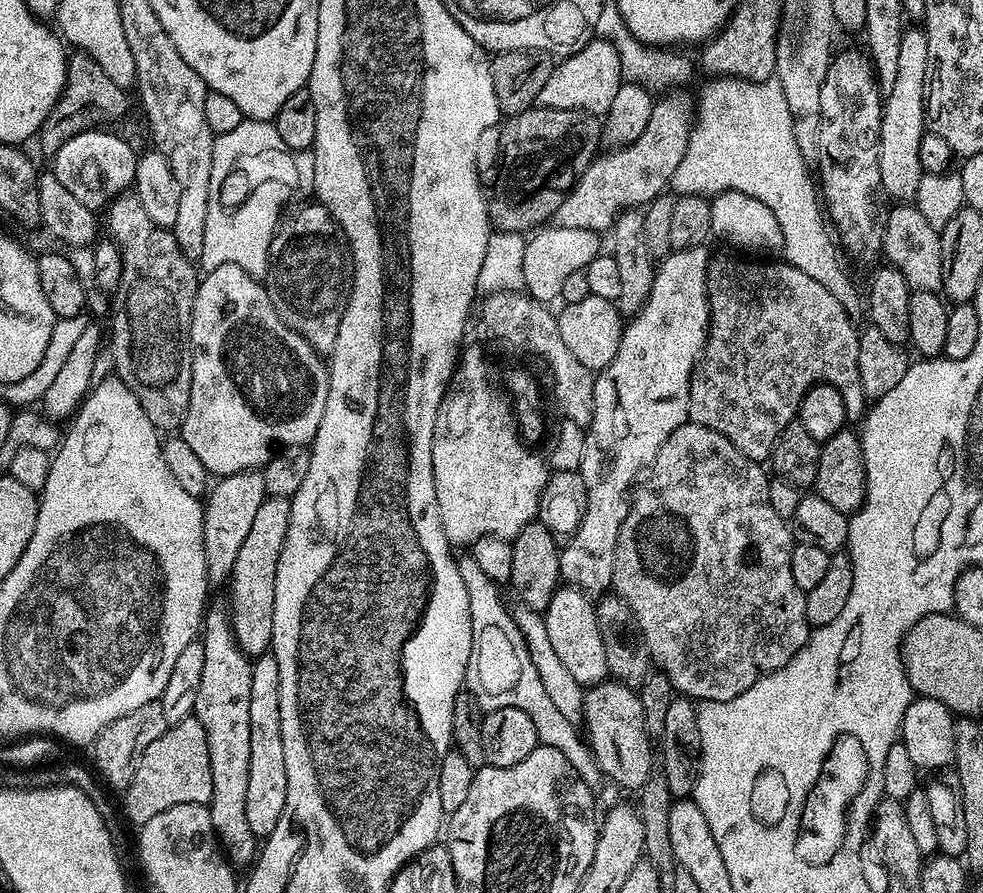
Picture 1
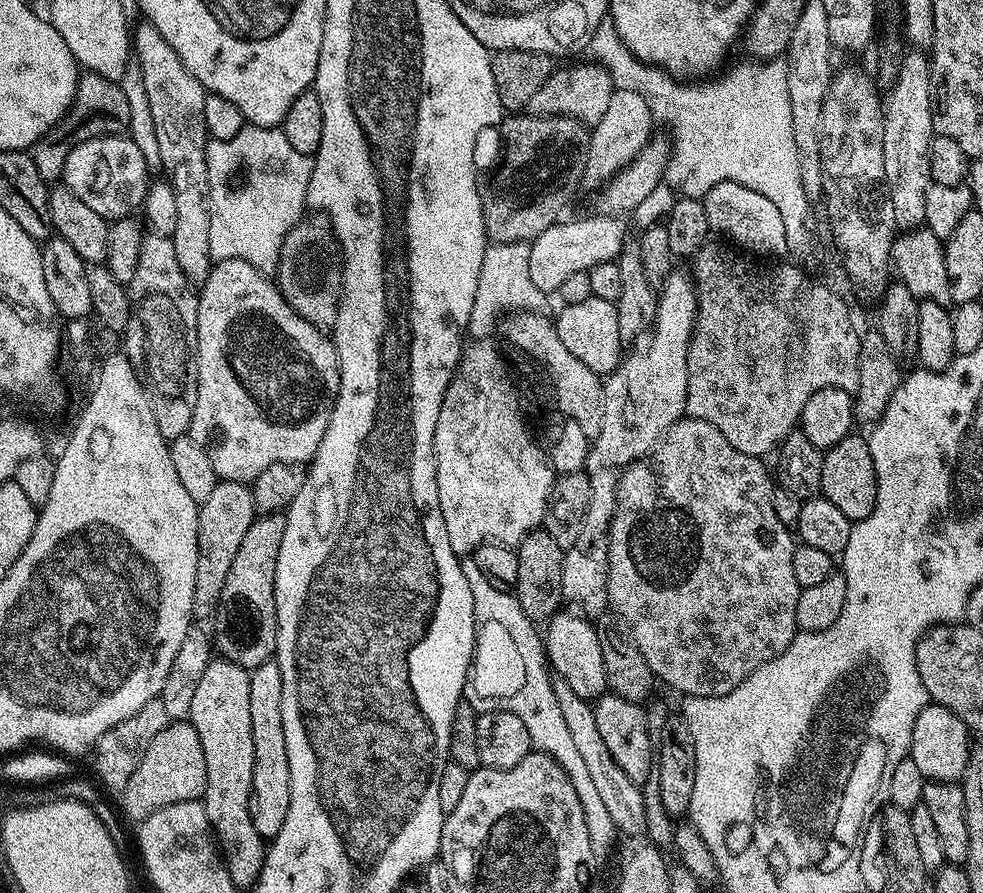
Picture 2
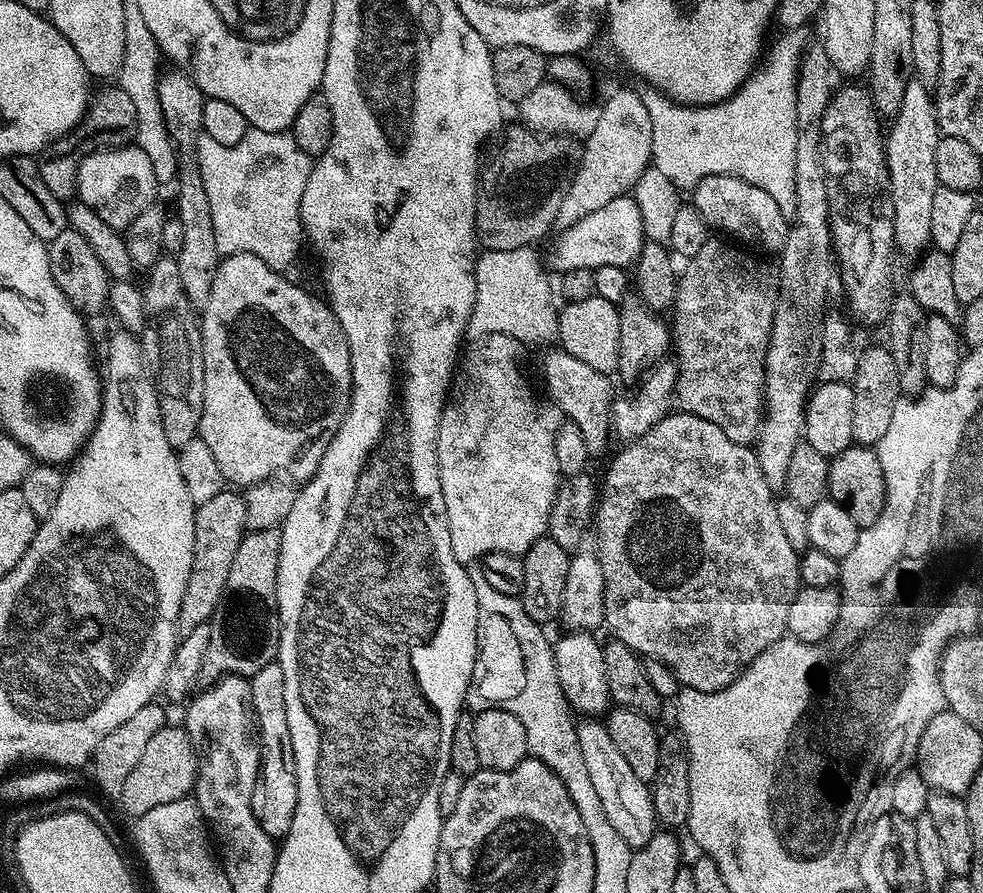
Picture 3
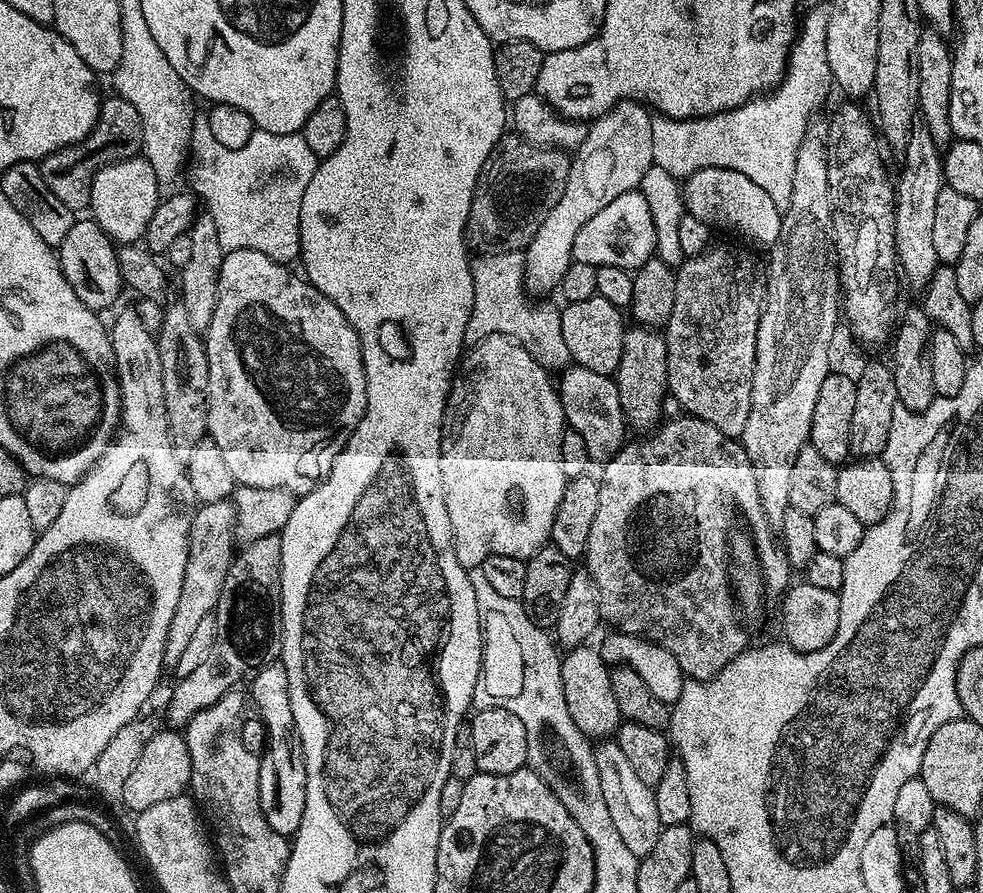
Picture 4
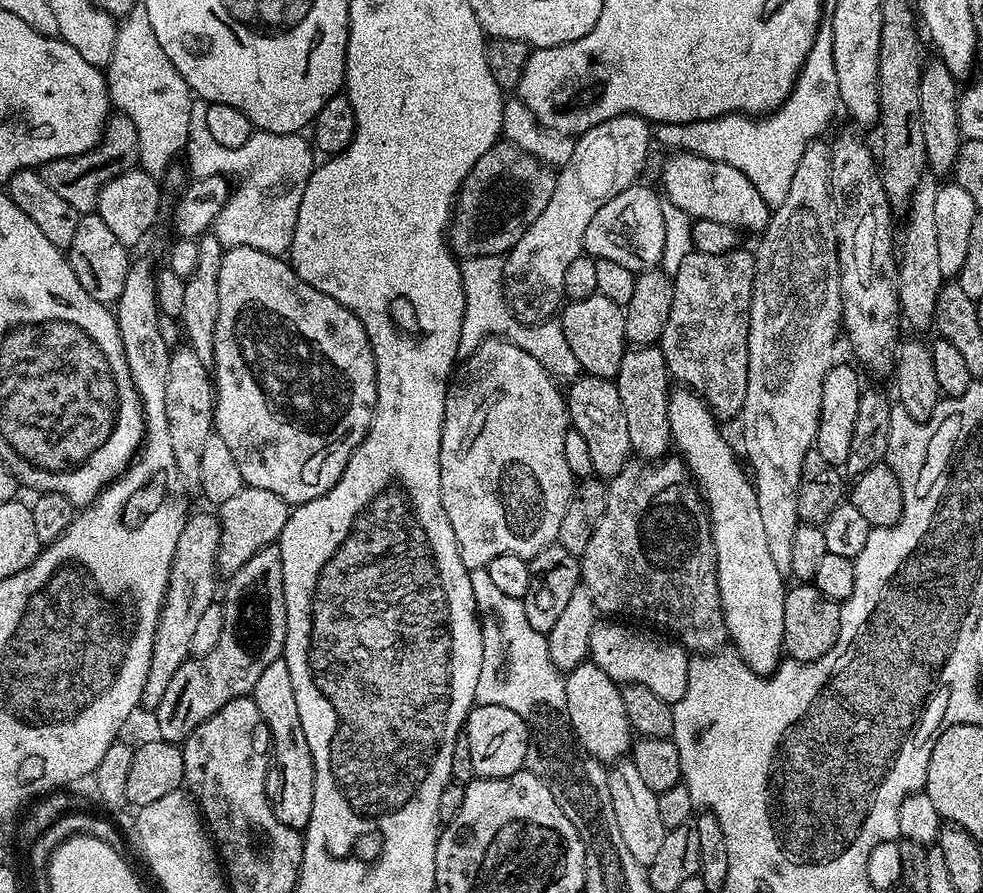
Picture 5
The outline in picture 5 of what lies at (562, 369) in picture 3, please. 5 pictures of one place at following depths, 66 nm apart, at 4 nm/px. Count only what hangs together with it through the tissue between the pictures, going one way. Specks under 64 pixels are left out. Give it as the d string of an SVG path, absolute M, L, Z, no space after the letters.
M584 374L571 381L567 387L568 418L574 431L586 438L593 473L597 477L604 476L603 478L617 476L630 463L633 450L630 430L626 426L626 414L622 410L622 398L618 398L615 379Z

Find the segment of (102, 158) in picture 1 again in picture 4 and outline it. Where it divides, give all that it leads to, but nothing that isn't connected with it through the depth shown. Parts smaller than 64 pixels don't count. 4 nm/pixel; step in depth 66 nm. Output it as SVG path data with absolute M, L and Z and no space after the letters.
M143 158L120 160L116 164L107 164L92 179L90 194L91 219L117 245L136 244L143 237L150 218L154 218L154 210L160 205L162 186L150 166Z

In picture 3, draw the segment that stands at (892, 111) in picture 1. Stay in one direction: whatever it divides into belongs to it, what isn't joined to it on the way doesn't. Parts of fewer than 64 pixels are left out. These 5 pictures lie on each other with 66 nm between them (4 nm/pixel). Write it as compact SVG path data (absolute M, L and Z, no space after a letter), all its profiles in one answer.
M914 78L906 86L906 95L902 97L902 106L891 117L892 129L887 129L884 142L884 156L888 160L888 177L890 178L890 194L894 202L894 248L897 253L905 252L912 256L923 253L929 247L930 217L934 203L934 194L940 187L938 174L934 168L934 150L938 150L938 142L942 135L940 127L936 125L936 106L933 93L929 85L919 78Z

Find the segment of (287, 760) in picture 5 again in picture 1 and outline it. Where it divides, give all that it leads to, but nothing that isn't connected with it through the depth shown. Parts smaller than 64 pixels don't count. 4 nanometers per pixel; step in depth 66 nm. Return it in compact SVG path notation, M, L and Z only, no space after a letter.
M271 650L252 660L250 674L250 770L246 782L246 823L257 838L274 834L278 818L286 806L286 754L282 751L282 718L280 717L280 675L278 658Z

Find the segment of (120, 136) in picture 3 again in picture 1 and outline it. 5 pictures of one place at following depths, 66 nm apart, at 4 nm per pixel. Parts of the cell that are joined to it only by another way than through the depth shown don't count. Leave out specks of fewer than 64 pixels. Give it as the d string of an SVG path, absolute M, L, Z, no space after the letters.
M76 50L68 57L68 69L66 70L66 82L64 93L56 104L47 122L38 133L40 148L48 155L48 158L55 157L58 149L70 138L74 138L80 132L95 129L97 126L104 126L107 120L116 120L128 112L129 93L122 86L117 86L112 79L105 74L102 66L90 58L90 54Z

